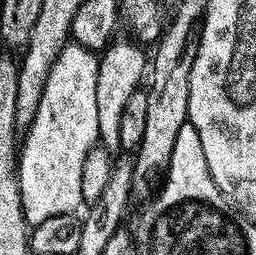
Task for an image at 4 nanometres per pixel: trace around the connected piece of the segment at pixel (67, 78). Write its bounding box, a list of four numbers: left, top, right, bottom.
[18,51,100,226]

